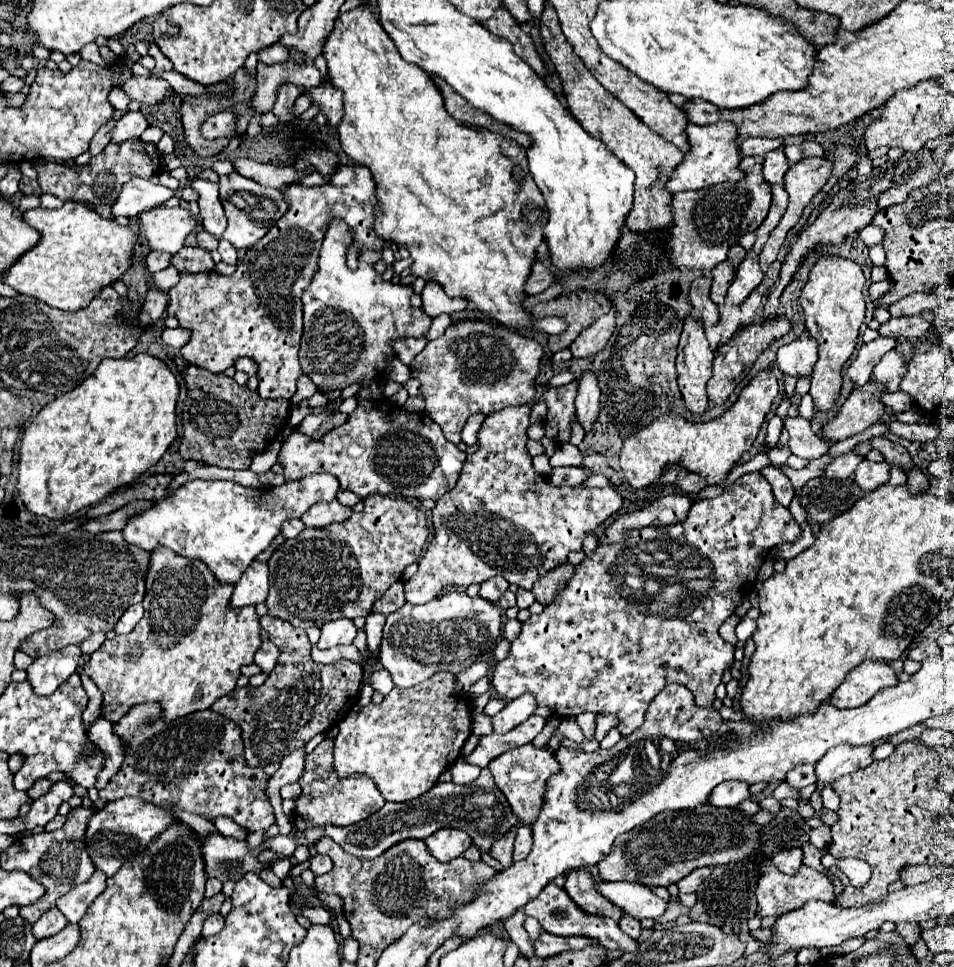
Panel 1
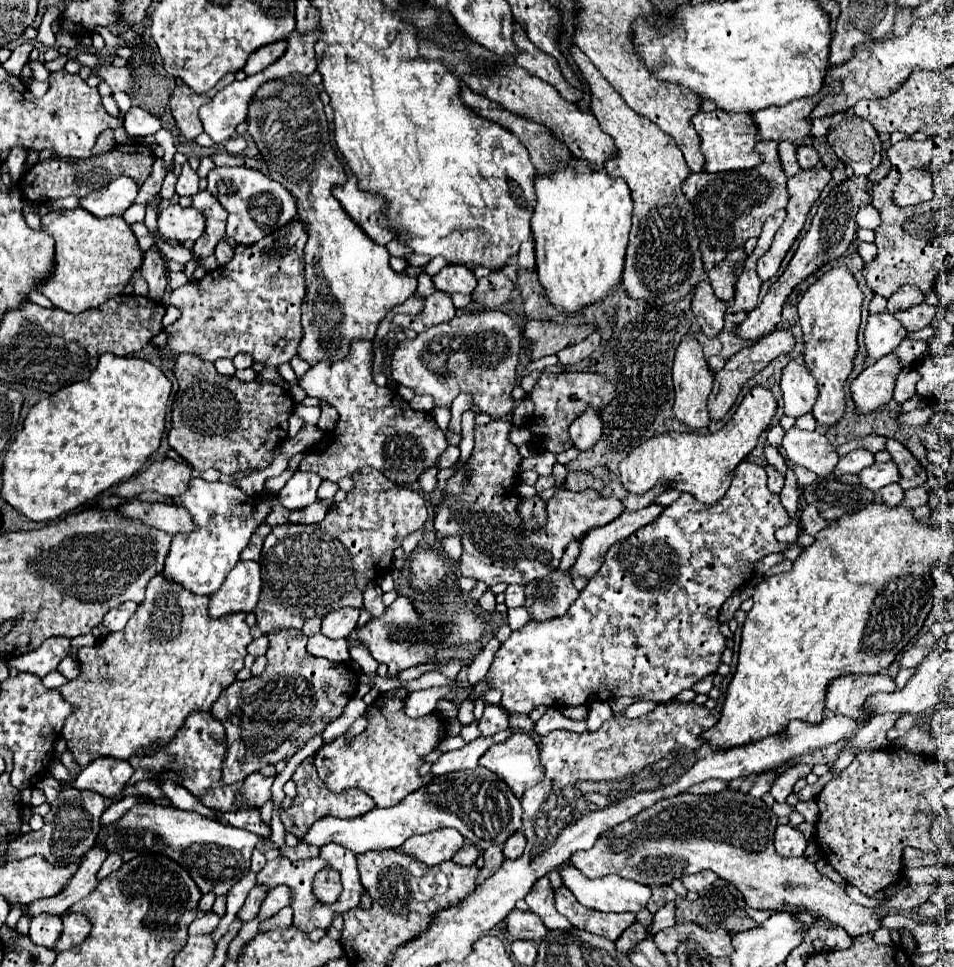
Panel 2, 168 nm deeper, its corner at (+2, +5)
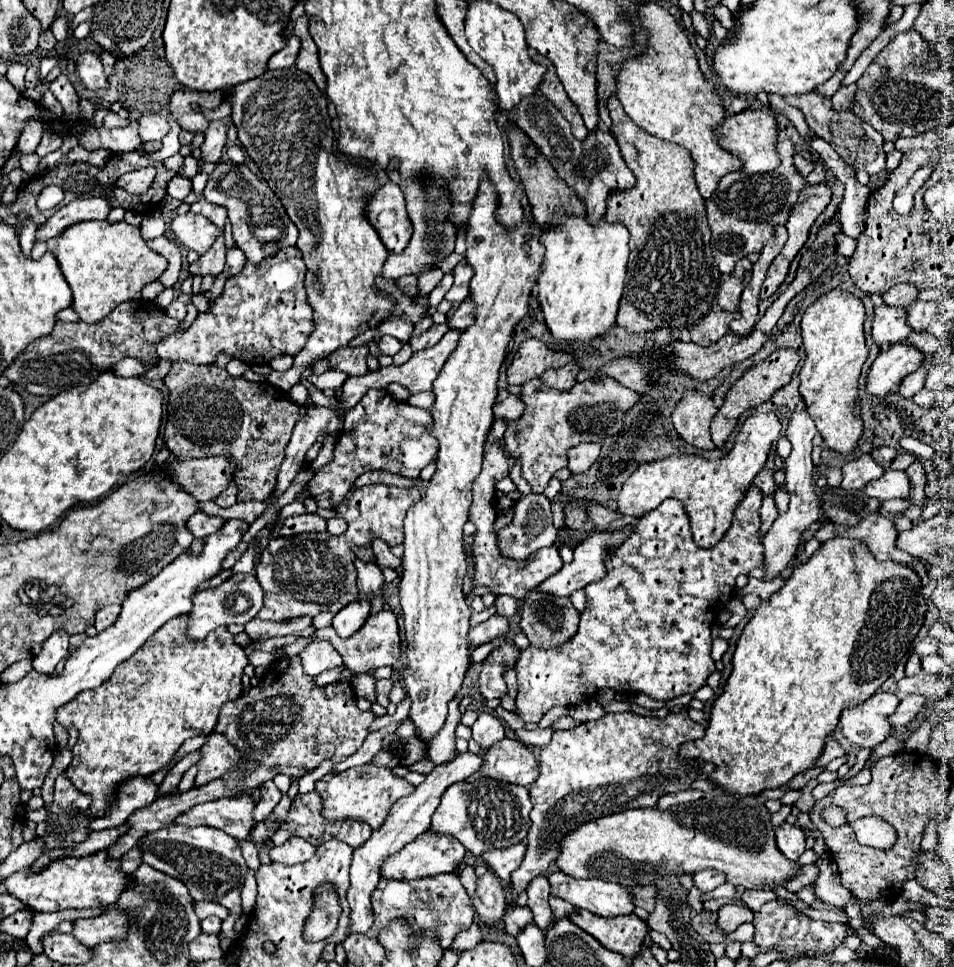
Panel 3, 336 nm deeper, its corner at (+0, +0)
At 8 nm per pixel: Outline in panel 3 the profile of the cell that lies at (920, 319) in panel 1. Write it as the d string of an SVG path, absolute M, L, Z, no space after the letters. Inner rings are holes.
M914 300L906 310L908 310L908 324L912 326L912 330L922 332L928 328L930 320L936 316L936 308L938 302L922 302L922 300Z

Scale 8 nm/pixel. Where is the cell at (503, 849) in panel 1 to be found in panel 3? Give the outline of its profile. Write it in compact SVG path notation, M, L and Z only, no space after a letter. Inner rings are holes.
M488 870L480 880L476 888L476 896L472 898L474 910L482 924L500 928L504 910L506 910L506 898L502 894L502 882L492 876L492 870Z

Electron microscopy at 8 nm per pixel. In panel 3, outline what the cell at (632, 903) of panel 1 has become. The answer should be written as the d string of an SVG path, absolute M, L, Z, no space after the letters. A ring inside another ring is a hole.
M560 870L548 874L552 896L568 900L576 908L584 908L596 916L620 916L632 914L634 902L630 892L624 886L604 882L600 878L590 880L576 880Z

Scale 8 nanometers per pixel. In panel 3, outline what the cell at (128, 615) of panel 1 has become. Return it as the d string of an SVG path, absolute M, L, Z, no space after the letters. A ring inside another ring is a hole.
M108 604L108 606L104 606L98 614L96 614L96 630L98 632L102 632L104 628L108 628L108 626L112 626L112 620L116 620L116 616L120 614L120 606L116 606L116 604Z

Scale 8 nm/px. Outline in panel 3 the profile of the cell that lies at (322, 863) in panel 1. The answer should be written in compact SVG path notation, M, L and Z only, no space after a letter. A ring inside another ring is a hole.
M296 836L288 838L286 844L282 846L272 846L268 850L268 856L272 862L282 862L282 864L300 864L306 862L308 858L314 856L314 846L306 844L306 840L300 840Z

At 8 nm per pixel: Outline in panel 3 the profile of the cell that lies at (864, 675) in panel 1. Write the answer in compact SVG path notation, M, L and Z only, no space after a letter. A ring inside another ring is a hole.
M876 692L864 704L844 710L840 718L840 730L848 742L874 750L892 734L890 716L898 708L898 696L888 692Z

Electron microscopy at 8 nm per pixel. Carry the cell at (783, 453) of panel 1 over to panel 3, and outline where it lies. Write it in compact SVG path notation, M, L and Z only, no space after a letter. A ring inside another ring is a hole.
M766 496L764 502L762 502L762 508L760 508L760 520L762 520L762 524L760 524L758 534L764 536L764 534L770 530L772 522L774 522L776 518L778 518L778 510L776 510L774 498L772 498L772 496Z

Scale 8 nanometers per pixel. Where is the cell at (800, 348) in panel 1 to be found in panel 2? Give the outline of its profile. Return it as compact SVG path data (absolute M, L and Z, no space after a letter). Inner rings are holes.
M790 357L786 367L782 369L780 379L782 395L784 395L784 413L792 417L800 417L810 413L814 407L814 399L818 397L816 379L810 375L802 357Z

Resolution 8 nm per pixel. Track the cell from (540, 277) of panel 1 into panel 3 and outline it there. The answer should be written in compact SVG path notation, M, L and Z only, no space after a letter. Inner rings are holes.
M464 300L454 310L454 314L450 314L448 328L452 328L452 330L464 330L464 328L468 328L468 324L472 324L472 308L474 308L472 300Z

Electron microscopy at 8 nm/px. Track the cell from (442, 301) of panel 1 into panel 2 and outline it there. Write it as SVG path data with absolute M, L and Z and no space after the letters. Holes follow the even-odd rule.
M444 267L432 277L434 289L442 293L462 293L462 295L472 295L476 287L476 277L468 267Z

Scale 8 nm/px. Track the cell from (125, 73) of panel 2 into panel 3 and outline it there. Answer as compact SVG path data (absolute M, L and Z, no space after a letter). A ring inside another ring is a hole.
M82 52L76 60L76 68L78 68L80 80L84 82L87 89L98 90L108 87L104 66L102 66L100 58L94 52Z

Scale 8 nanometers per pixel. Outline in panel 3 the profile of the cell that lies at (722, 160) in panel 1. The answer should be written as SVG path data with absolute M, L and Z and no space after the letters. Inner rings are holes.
M750 108L736 116L728 116L726 122L718 128L720 144L728 152L742 158L742 172L758 174L758 172L772 172L778 164L778 152L776 152L776 134L778 134L778 122L776 114L770 108Z

